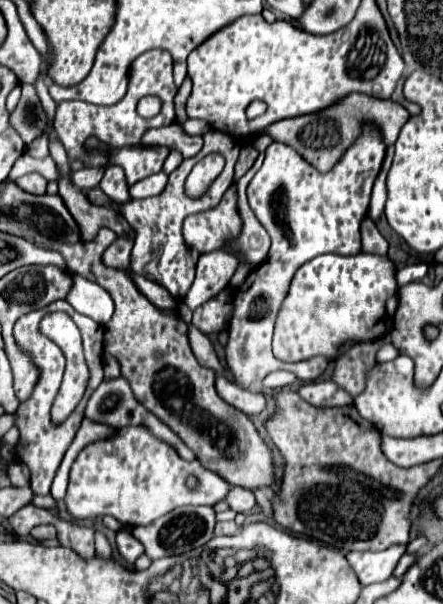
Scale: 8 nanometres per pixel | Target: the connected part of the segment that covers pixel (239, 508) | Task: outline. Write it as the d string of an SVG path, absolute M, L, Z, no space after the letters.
M232 488L230 494L226 496L226 502L228 502L230 510L234 510L234 512L250 512L256 504L254 494L244 488Z

